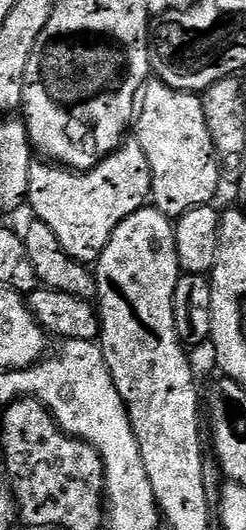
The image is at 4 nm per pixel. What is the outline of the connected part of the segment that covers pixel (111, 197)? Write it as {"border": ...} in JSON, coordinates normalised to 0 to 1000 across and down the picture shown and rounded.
{"border":[[[553,264],[512,266],[488,279],[423,298],[386,317],[341,325],[285,321],[244,309],[195,302],[142,302],[126,309],[126,326],[110,330],[114,394],[134,394],[130,409],[154,419],[191,423],[207,438],[240,453],[256,475],[289,483],[309,494],[350,498],[390,496],[394,487],[435,468],[435,453],[553,396],[577,394],[610,379],[622,357],[614,355],[614,309],[598,309],[598,292]]]}

